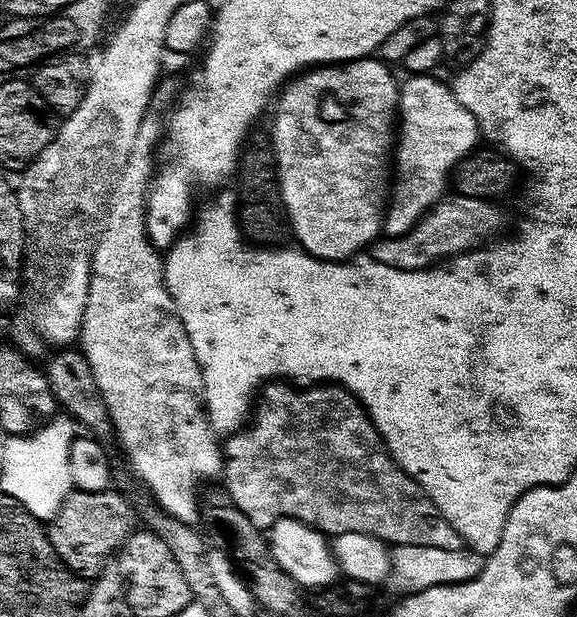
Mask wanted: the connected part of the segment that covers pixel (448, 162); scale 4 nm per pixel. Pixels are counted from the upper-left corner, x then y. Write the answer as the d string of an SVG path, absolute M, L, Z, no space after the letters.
M411 74L398 93L400 126L396 131L396 150L392 155L392 186L388 192L384 231L387 236L407 234L448 191L448 180L459 161L479 146L478 123L460 105L453 90L433 74Z

